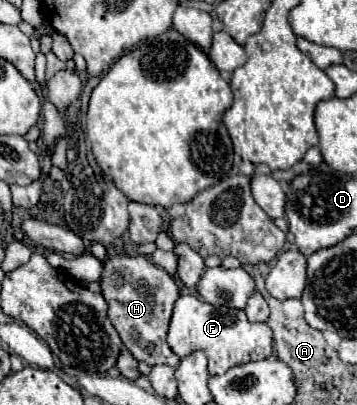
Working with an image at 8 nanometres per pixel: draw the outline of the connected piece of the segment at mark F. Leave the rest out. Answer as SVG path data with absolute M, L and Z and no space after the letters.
M187 294L175 302L167 344L179 358L195 350L203 350L209 360L209 374L223 374L233 366L267 358L273 348L273 338L271 328L265 322L249 322L243 310L213 306L193 294Z

